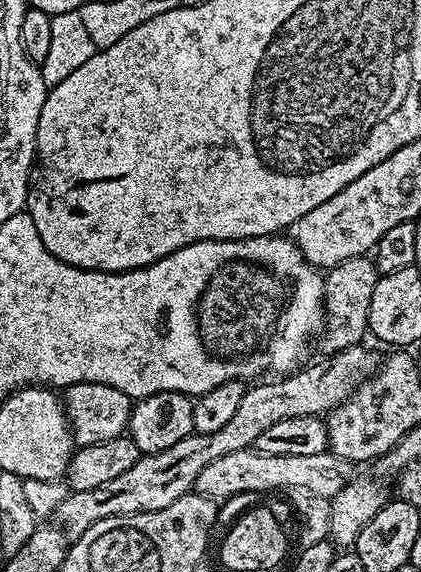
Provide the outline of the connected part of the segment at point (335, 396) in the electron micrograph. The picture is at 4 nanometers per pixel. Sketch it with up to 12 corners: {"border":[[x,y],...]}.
{"border":[[365,346],[250,386],[223,429],[194,433],[95,489],[56,522],[167,509],[206,465],[287,417],[324,416],[377,374]]}

